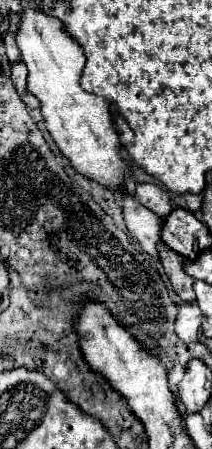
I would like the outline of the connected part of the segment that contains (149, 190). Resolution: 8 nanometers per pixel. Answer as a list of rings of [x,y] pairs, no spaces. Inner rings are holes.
[[[137,183],[137,187],[135,187],[135,197],[137,197],[137,201],[139,201],[141,205],[145,205],[147,209],[151,209],[151,211],[157,213],[159,217],[169,215],[169,211],[173,209],[167,191],[161,189],[159,185],[153,185],[153,183]]]

